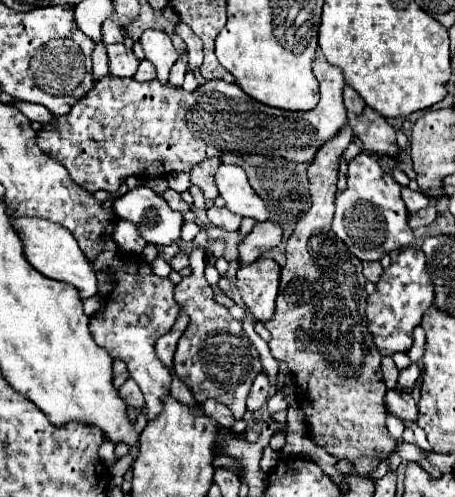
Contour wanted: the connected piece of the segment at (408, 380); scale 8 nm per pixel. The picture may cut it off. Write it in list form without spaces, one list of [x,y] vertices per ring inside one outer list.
[[[412,364],[408,368],[400,371],[400,375],[398,377],[398,385],[402,387],[402,389],[413,388],[419,376],[419,367],[416,364]]]

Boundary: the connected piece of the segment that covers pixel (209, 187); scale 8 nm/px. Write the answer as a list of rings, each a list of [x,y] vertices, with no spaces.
[[[210,157],[192,167],[192,171],[190,171],[192,183],[204,191],[204,197],[218,197],[218,187],[216,187],[214,175],[220,165],[222,165],[220,157]]]

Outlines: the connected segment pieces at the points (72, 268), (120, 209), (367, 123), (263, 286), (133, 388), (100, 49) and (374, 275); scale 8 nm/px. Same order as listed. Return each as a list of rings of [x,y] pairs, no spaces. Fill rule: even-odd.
[[[18,217],[12,221],[12,227],[18,233],[18,237],[22,239],[26,261],[36,271],[40,271],[44,277],[50,277],[62,283],[70,283],[72,287],[76,287],[82,299],[96,295],[98,291],[96,273],[88,265],[84,253],[80,253],[80,247],[76,245],[76,239],[72,237],[72,233],[68,233],[62,225],[56,225],[52,221],[38,219],[38,217]]]
[[[138,185],[116,199],[114,213],[120,219],[136,223],[148,243],[168,245],[180,239],[180,227],[184,223],[182,213],[168,209],[168,203],[146,185]]]
[[[364,107],[360,115],[352,115],[350,123],[354,125],[352,129],[356,131],[362,147],[372,153],[380,155],[390,155],[396,157],[400,147],[396,143],[396,129],[374,109]]]
[[[262,257],[250,265],[242,265],[236,275],[236,287],[246,309],[256,321],[266,323],[274,317],[280,283],[280,267],[272,259]]]
[[[130,377],[122,387],[120,387],[120,397],[134,409],[138,409],[142,413],[144,409],[144,397],[142,397],[142,391],[140,387],[136,385],[136,381]]]
[[[98,43],[96,49],[94,49],[94,57],[92,57],[92,77],[94,77],[94,83],[98,83],[106,73],[108,73],[106,47],[104,47],[104,43]]]
[[[364,261],[362,265],[364,265],[364,277],[368,281],[376,283],[380,279],[380,275],[382,275],[382,265],[378,261]]]

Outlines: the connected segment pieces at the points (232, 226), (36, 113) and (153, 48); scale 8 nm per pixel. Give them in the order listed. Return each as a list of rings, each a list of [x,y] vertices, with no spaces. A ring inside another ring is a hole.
[[[210,207],[206,211],[208,215],[208,221],[224,231],[238,231],[240,223],[242,223],[243,217],[236,217],[236,213],[228,211],[226,207]]]
[[[18,101],[16,107],[18,107],[30,121],[38,121],[38,123],[42,123],[42,125],[48,125],[48,123],[52,123],[52,121],[56,119],[56,117],[54,117],[52,113],[48,113],[48,109],[44,109],[42,105],[28,105],[28,103]]]
[[[146,29],[140,37],[140,45],[146,53],[146,59],[156,67],[157,79],[160,79],[160,83],[166,83],[170,69],[172,69],[174,61],[178,59],[178,53],[176,53],[170,37],[158,29]]]

